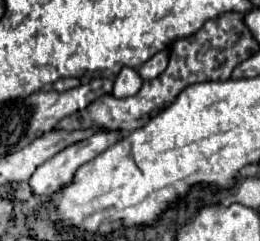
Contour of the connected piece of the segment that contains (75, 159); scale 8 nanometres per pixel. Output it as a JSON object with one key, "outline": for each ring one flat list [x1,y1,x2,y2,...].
{"outline":[[103,131,95,133,85,141,79,141,71,147,65,147,55,157,47,159,43,165,35,169,35,173,29,179,29,185,33,193,51,197,55,195,63,185,71,183,73,173,87,161,95,159,99,153,103,153,107,147,111,147,115,141,119,141,121,135,117,131]]}

